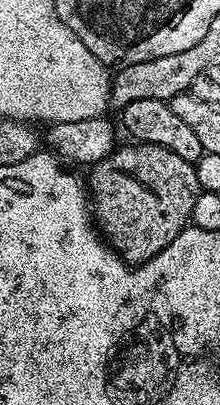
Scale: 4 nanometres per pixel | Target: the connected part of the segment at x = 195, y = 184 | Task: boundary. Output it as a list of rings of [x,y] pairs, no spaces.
[[[143,143],[121,144],[113,149],[110,156],[91,166],[89,177],[86,177],[86,188],[90,194],[90,208],[94,214],[95,224],[105,241],[129,263],[139,263],[154,259],[183,229],[189,228],[194,199],[202,192],[196,166],[193,162],[166,151],[166,147],[145,145]]]

